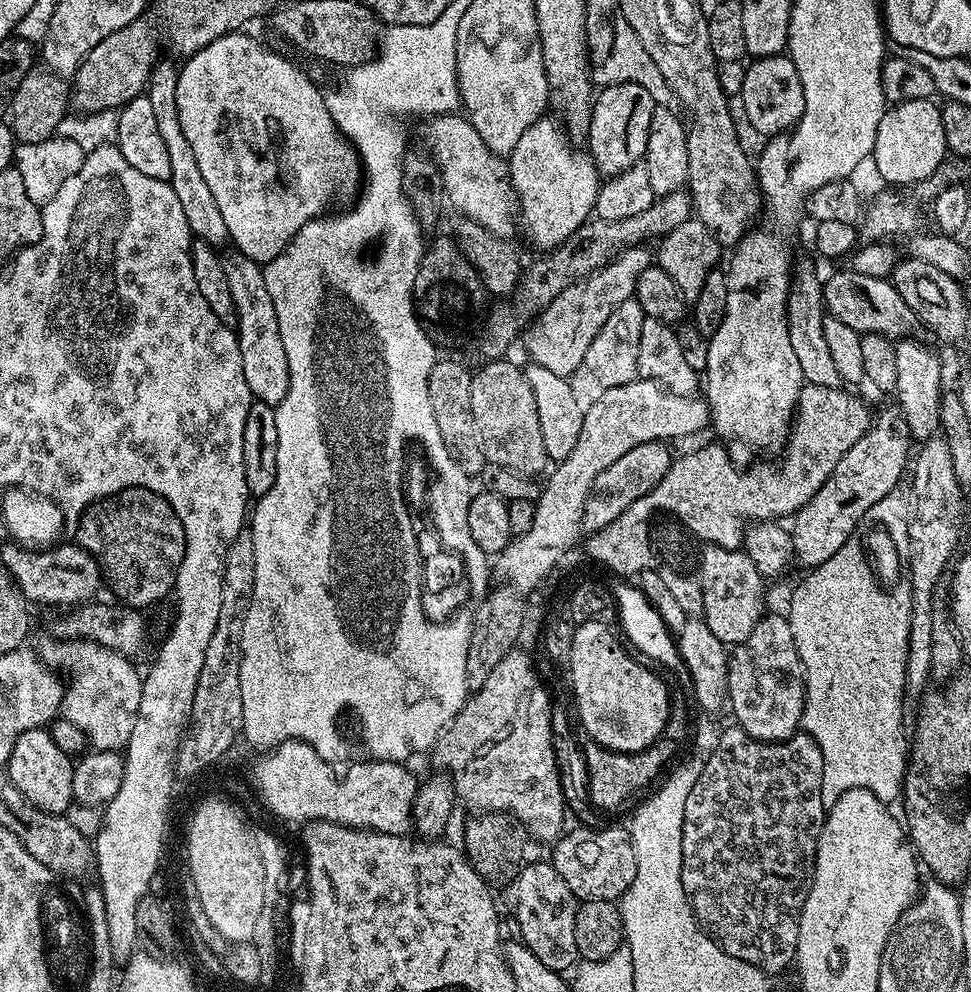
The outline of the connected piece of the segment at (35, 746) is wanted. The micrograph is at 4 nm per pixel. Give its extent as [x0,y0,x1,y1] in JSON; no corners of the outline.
[6,728,73,816]

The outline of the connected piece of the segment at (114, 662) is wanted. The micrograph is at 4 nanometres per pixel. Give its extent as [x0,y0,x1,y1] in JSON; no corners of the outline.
[38,639,144,751]

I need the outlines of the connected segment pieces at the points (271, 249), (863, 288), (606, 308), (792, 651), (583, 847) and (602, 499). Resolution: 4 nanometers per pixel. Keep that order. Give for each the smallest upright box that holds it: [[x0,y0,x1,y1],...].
[[178,30,362,266],[823,270,918,338],[528,246,654,377],[727,614,804,742],[550,826,635,902],[581,440,674,534]]

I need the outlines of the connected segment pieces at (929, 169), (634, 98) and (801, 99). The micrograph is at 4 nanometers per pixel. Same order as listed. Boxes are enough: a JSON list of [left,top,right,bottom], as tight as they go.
[[871,99,949,186],[586,82,657,177],[738,56,806,138]]

